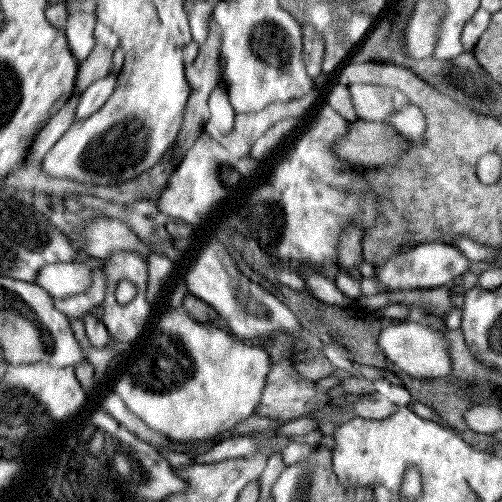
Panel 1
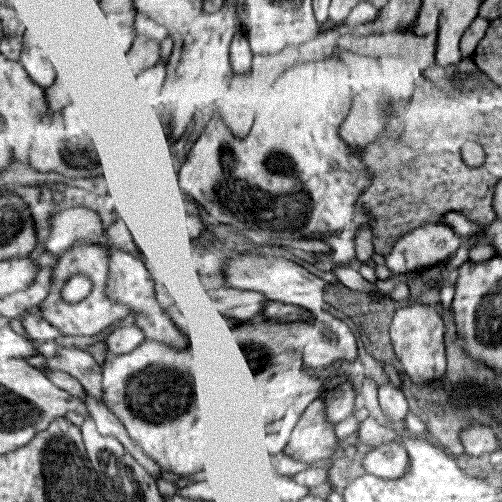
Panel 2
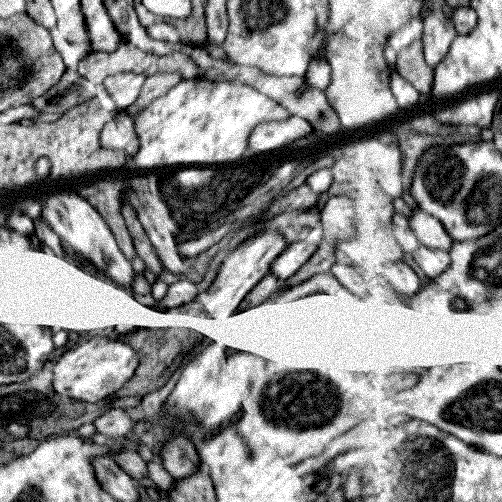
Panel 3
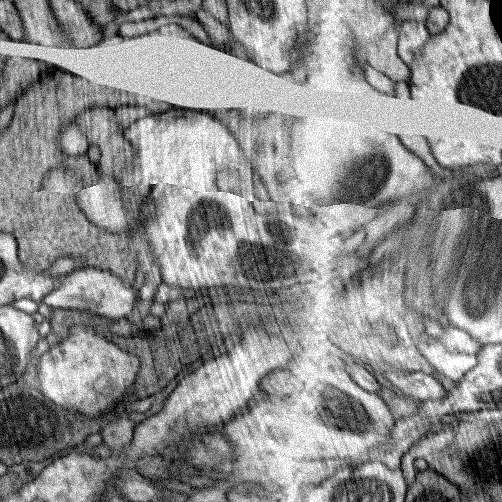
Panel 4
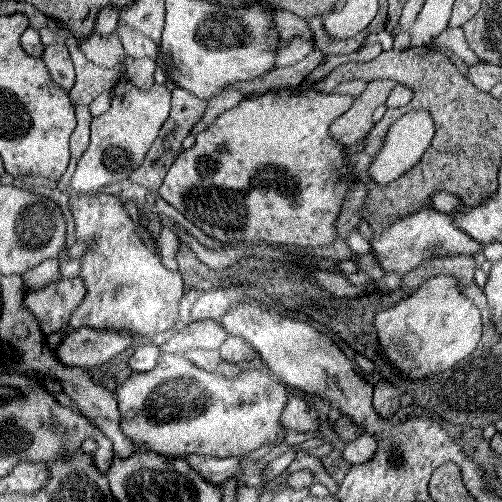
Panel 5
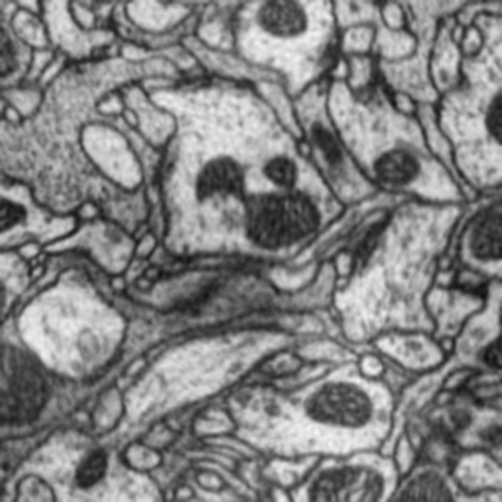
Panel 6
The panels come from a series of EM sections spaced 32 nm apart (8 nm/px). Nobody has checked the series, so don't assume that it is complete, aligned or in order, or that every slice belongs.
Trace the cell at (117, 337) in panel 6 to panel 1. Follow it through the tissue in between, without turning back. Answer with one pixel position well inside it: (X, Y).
(418, 352)

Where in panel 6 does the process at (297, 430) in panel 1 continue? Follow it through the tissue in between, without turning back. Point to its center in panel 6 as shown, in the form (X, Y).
(210, 481)

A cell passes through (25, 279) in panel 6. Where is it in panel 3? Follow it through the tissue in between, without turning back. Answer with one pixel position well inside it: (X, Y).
(9, 348)

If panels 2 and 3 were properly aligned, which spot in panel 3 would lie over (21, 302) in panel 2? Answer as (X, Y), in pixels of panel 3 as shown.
(415, 251)

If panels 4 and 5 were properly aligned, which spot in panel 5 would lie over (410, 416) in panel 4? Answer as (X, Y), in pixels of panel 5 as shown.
(99, 391)

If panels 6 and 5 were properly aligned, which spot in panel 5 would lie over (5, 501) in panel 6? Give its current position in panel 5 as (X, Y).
(472, 487)

